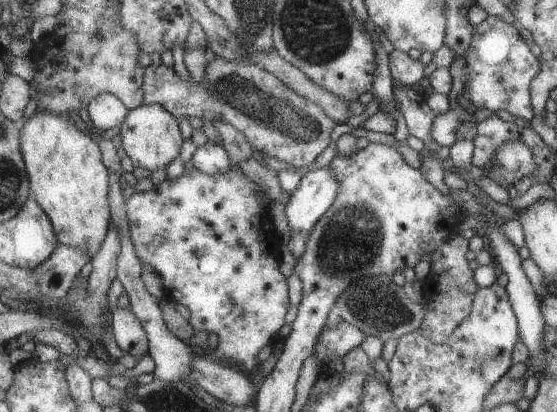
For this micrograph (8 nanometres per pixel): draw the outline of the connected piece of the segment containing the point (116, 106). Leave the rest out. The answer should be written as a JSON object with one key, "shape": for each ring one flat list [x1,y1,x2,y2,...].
{"shape":[[103,93,91,101,88,112,96,130,104,132,109,128,121,129,130,113,130,108,115,94]]}

